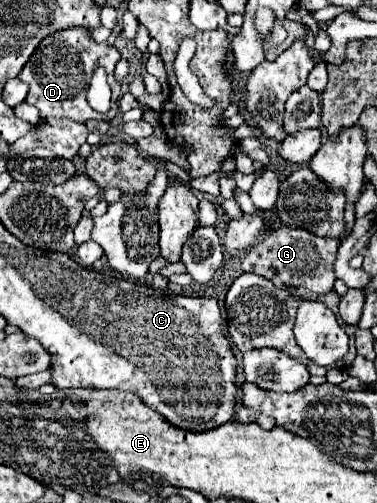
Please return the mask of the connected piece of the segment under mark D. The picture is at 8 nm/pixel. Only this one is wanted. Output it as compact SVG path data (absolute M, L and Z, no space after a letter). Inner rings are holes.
M67 29L63 33L53 33L51 37L43 39L39 43L39 49L35 49L35 53L31 55L31 61L27 61L27 65L19 73L19 79L23 83L29 83L29 93L27 93L25 101L39 109L41 119L69 117L79 123L85 123L89 119L111 121L117 115L117 101L121 99L121 85L113 77L113 69L119 59L121 59L121 53L113 45L95 43L87 29ZM95 67L107 69L109 85L113 89L111 111L107 111L107 113L93 111L85 99Z

